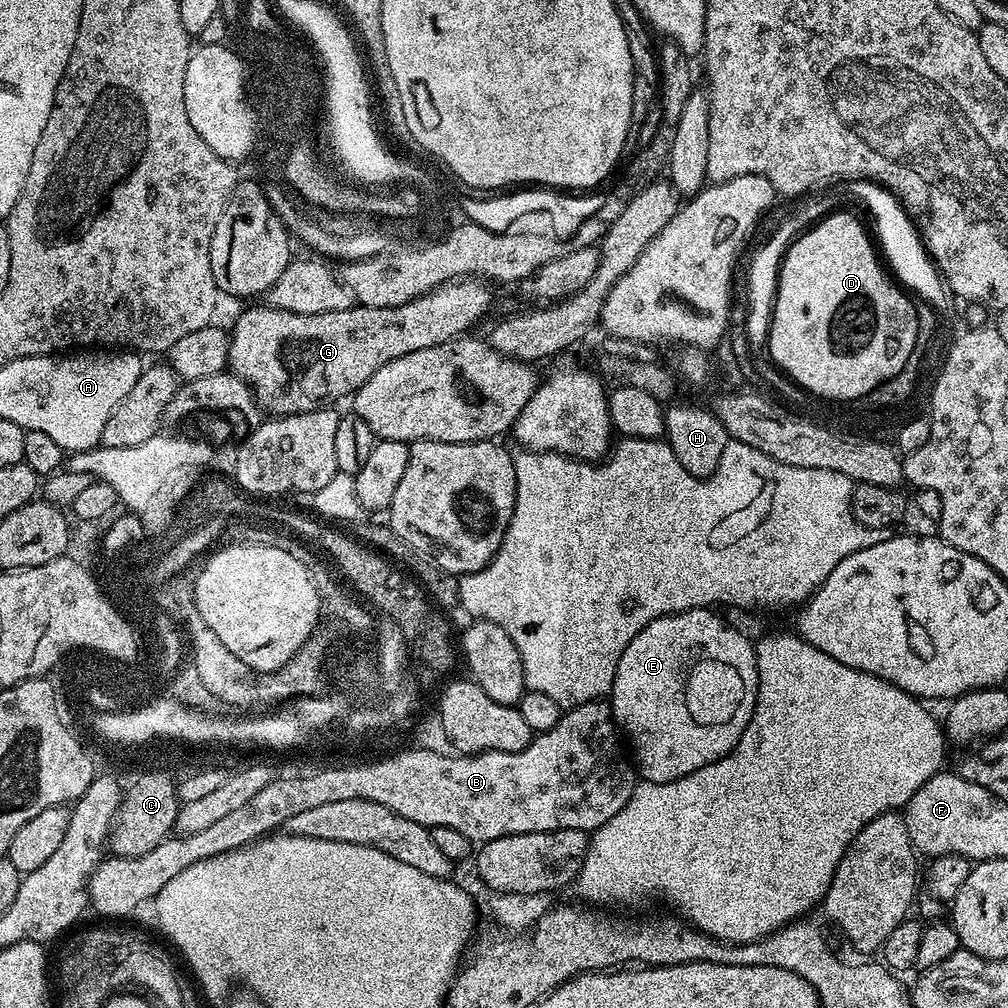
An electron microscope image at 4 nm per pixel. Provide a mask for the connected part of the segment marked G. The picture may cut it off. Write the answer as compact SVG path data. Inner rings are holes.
M461 278L439 284L434 291L402 306L355 306L322 314L291 313L271 306L248 308L237 318L232 332L230 328L228 368L248 383L256 403L273 417L317 412L319 408L335 405L335 400L343 396L351 397L375 372L382 370L386 362L394 362L394 358L402 358L402 354L414 354L414 350L426 350L426 346L438 346L471 333L468 331L492 304L492 292L487 287L491 288L483 279Z

